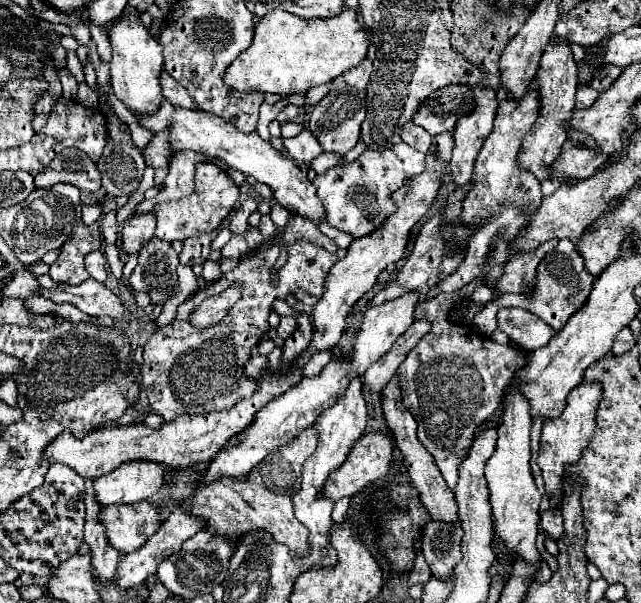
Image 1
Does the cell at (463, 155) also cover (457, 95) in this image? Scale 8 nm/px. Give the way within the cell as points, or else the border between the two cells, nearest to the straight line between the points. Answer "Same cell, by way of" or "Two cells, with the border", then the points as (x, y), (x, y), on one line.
Two cells, with the border (452, 132), (456, 127), (457, 121), (469, 115), (476, 107), (473, 87)

